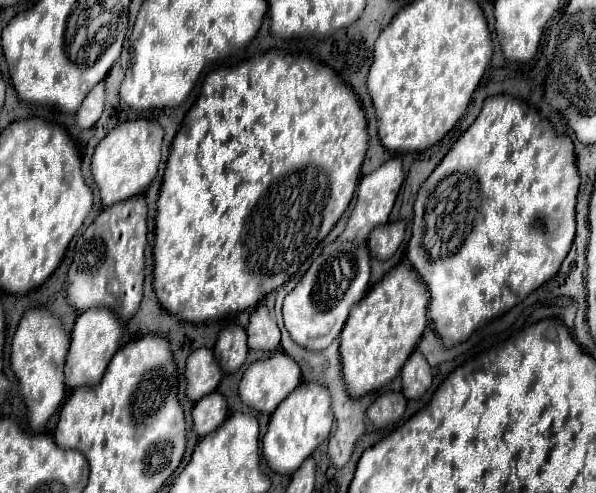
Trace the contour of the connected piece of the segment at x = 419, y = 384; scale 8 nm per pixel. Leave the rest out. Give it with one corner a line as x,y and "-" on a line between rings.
414,351
402,367
402,393
406,399
420,399
432,385
432,369
420,351

